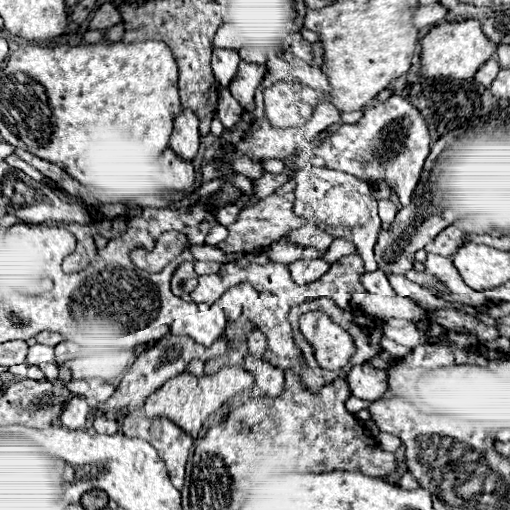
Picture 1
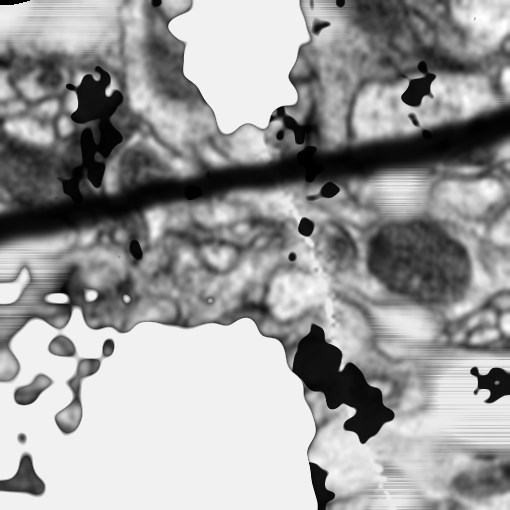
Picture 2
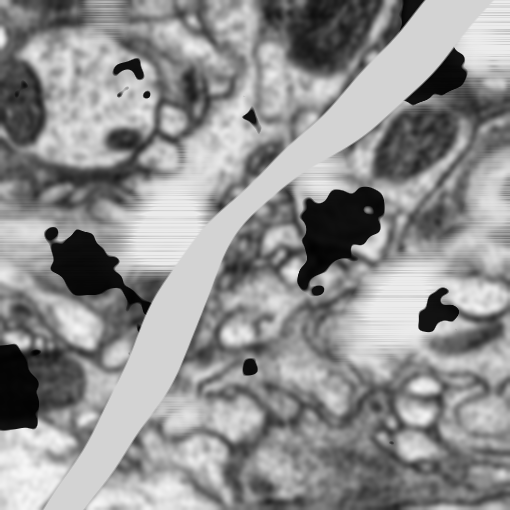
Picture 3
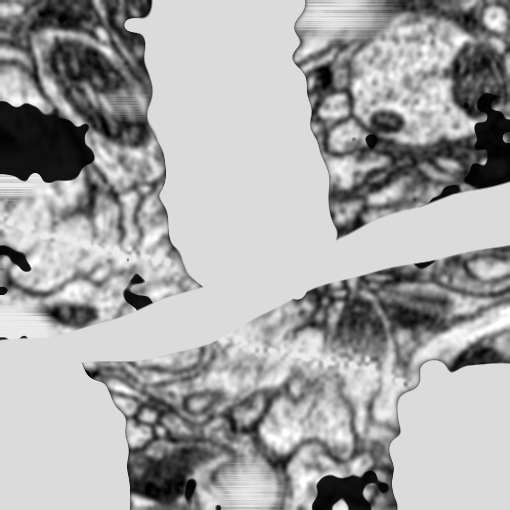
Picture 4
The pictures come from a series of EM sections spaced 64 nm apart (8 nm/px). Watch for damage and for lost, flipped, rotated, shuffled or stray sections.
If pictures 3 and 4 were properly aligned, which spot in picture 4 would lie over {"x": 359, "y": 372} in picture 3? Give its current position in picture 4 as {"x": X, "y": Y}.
{"x": 166, "y": 385}

